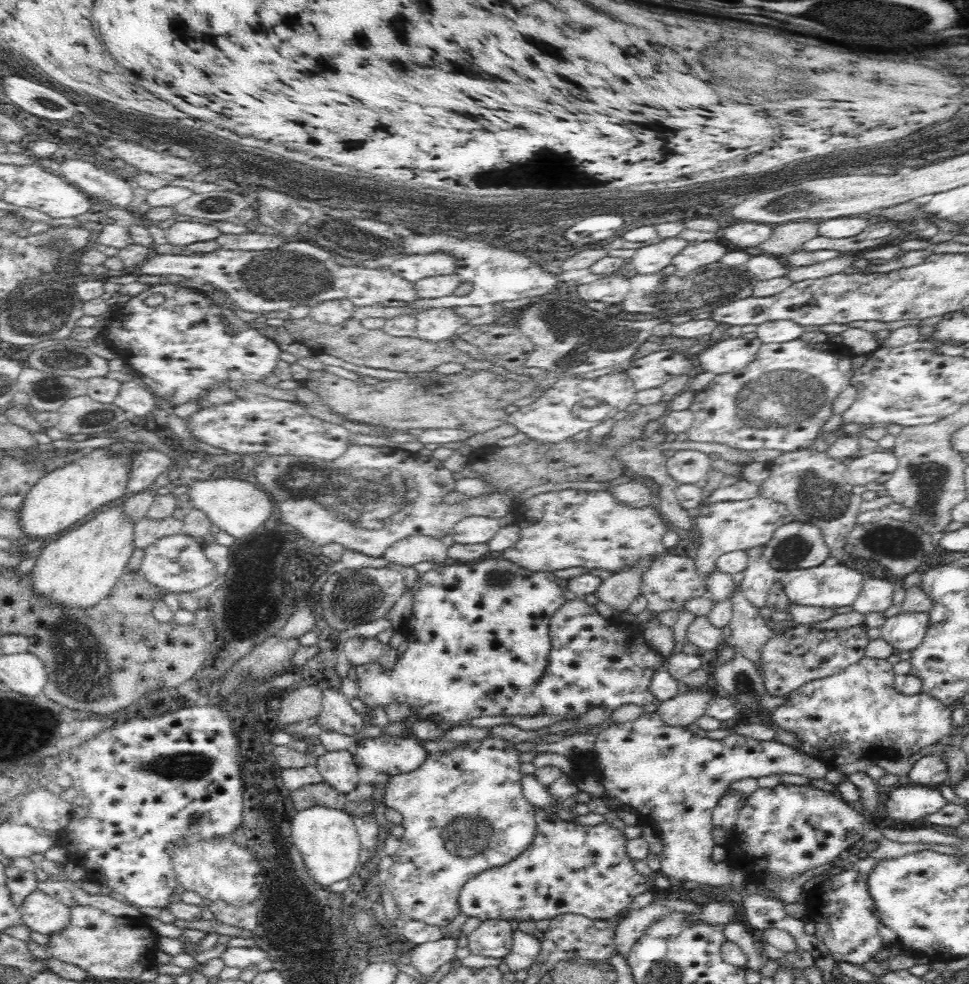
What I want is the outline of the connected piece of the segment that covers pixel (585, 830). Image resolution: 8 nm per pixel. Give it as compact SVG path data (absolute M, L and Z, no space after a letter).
M535 807L535 821L537 831L534 842L514 858L509 864L490 868L471 878L462 886L458 895L458 908L466 916L479 918L481 921L502 919L516 920L547 920L561 914L577 914L592 920L609 920L617 917L638 896L651 890L644 875L640 875L634 868L632 860L626 853L627 838L624 829L616 829L608 822L595 826L581 825L577 822L550 821L544 809Z

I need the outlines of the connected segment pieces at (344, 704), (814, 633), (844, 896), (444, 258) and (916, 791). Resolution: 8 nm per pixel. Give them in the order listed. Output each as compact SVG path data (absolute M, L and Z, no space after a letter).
M325 688L322 693L321 712L318 712L316 727L320 732L336 732L344 736L355 736L366 723L362 716L351 708L341 689Z
M798 625L774 633L761 648L760 664L766 690L772 696L787 696L811 680L826 678L844 672L851 664L865 656L869 643L865 625L849 628L822 630L809 625Z
M855 868L843 870L805 893L808 912L805 920L814 922L815 935L833 954L835 962L863 965L878 954L882 937L878 933L880 922L875 904L869 895L867 875Z
M436 252L435 254L400 256L398 260L394 260L389 272L414 284L428 276L456 274L460 273L460 270L456 267L454 257L446 252Z
M908 784L908 788L896 788L888 794L883 810L894 820L923 820L927 814L938 812L946 806L946 798L938 790Z

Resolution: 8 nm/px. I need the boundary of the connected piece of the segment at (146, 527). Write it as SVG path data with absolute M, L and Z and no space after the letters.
M173 516L164 520L150 520L148 517L138 520L133 526L134 548L145 549L155 541L166 536L183 533L183 522Z

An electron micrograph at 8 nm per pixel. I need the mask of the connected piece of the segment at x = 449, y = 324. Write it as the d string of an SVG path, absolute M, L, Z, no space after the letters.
M430 308L416 316L417 337L428 342L450 339L467 318L459 317L450 308Z

